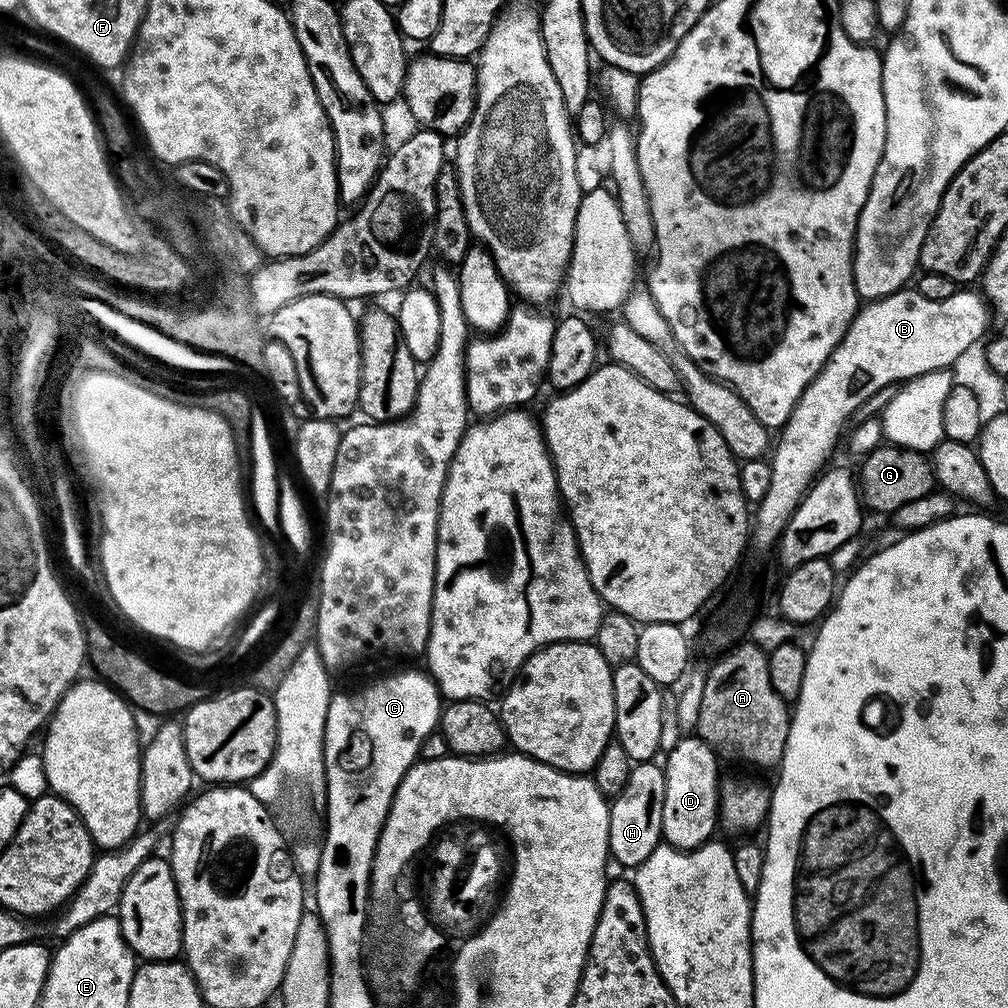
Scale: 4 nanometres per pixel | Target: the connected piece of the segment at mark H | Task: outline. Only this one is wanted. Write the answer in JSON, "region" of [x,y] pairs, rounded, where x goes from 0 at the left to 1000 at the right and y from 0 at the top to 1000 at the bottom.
{"region":[[[631,756],[621,780],[606,795],[603,804],[603,844],[605,849],[628,863],[641,854],[657,835],[657,796],[661,792],[659,763],[651,756]]]}

